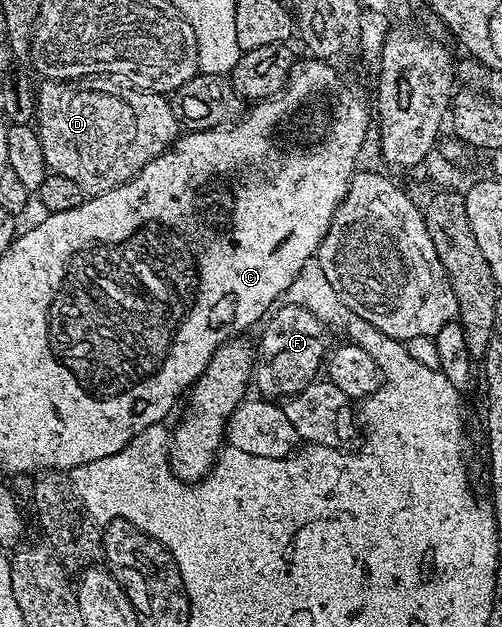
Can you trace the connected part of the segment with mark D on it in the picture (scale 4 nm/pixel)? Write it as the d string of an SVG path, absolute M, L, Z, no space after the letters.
M115 80L40 81L34 121L48 171L69 176L87 196L104 194L128 182L180 137L179 115L167 101L162 94L128 88Z

